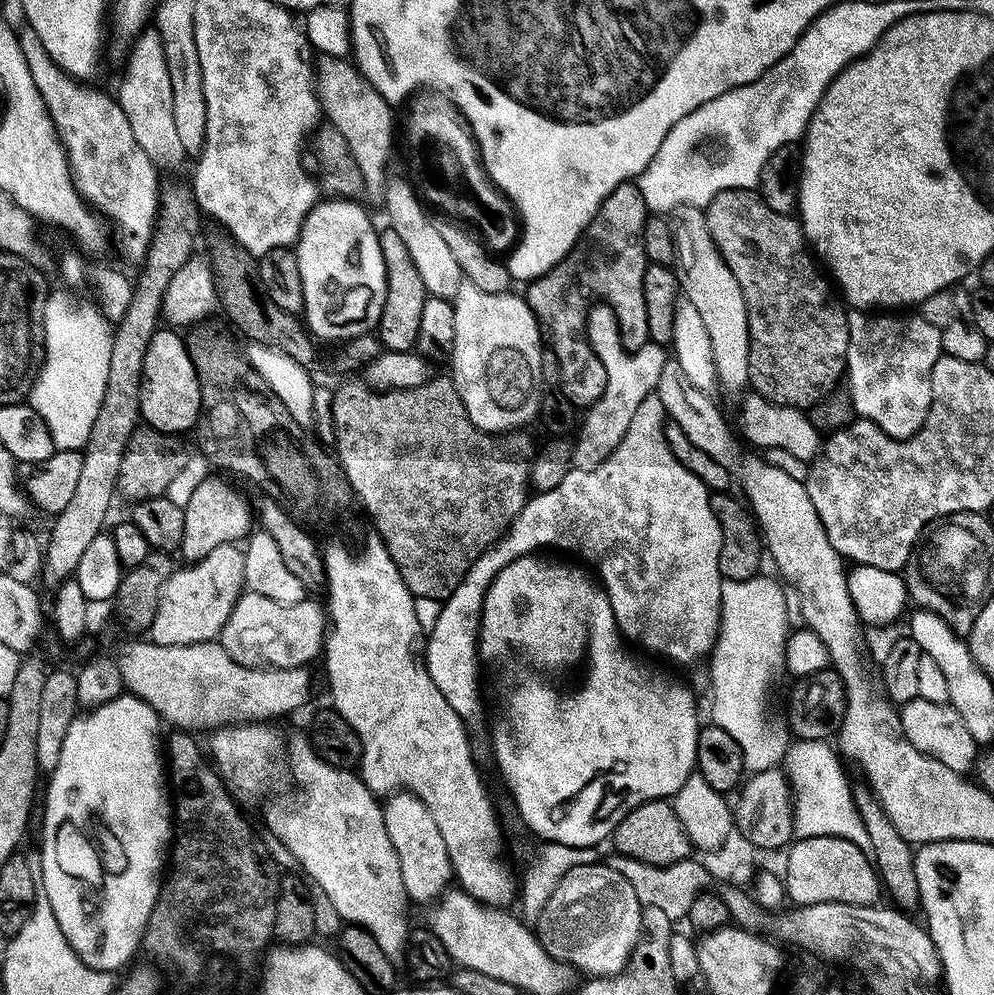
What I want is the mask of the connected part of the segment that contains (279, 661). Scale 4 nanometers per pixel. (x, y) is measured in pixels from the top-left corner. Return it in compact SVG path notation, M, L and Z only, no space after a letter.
M245 591L236 599L236 604L230 610L230 618L222 626L218 641L234 662L244 665L267 666L269 668L303 668L310 665L312 659L317 659L324 647L324 637L330 620L326 615L326 608L316 598L305 598L296 604L283 604L262 594Z

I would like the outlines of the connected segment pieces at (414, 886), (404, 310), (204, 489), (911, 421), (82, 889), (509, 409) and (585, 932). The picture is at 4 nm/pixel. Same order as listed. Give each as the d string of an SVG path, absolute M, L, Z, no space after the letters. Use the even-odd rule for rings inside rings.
M397 790L383 801L383 824L390 837L391 845L398 854L399 870L403 888L414 903L435 901L451 885L454 873L449 850L442 839L438 824L428 807L412 792Z
M390 226L381 227L379 234L382 262L386 266L386 298L380 315L378 337L389 352L411 352L416 347L418 325L422 323L422 306L429 294L422 286L418 266L414 266L414 258L410 258L410 250L406 242L402 242L402 237Z
M206 478L200 481L184 502L183 510L183 534L178 550L187 563L201 560L220 545L243 541L252 528L252 510L234 489L220 480Z
M868 310L848 312L848 366L846 384L852 393L857 417L874 422L887 436L909 440L922 425L932 404L932 371L942 354L940 329L930 326L919 314L873 314Z
M131 694L115 696L110 702L77 715L66 734L66 742L62 742L62 754L58 758L58 766L50 774L49 780L52 781L48 784L48 797L44 800L44 845L40 848L38 876L42 881L42 890L46 898L50 898L54 918L58 918L62 934L66 934L66 942L70 942L70 946L86 967L99 972L119 973L119 968L136 951L138 953L141 951L144 932L148 929L148 919L160 893L162 873L166 868L166 853L169 851L170 837L174 832L174 820L170 815L169 797L165 789L164 792L160 789L166 784L166 768L162 763L161 749L160 752L156 749L156 731L159 728L162 728L162 721L146 702Z
M464 282L461 283L460 289L456 291L454 303L454 346L450 353L450 361L452 360L452 373L450 379L454 387L458 390L458 398L462 398L462 406L466 406L466 414L470 418L470 422L474 422L474 426L478 426L484 432L493 434L508 434L513 430L520 430L523 424L528 424L533 419L537 419L540 410L540 367L542 366L542 333L540 324L536 320L536 316L532 313L527 299L523 295L515 296L515 291L506 292L487 292L478 286Z
M606 862L574 865L554 886L553 893L534 921L540 945L556 960L570 964L592 978L617 976L640 939L641 904L634 889Z

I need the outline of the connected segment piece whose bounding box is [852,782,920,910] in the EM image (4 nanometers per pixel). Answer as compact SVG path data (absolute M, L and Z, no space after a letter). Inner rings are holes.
M860 782L852 789L852 800L856 803L858 814L866 826L866 834L870 838L870 859L876 869L883 891L892 895L891 903L897 909L911 910L920 903L918 878L914 874L912 857L914 848L903 834L896 828L894 821L884 813L883 806L876 800L875 794L867 783Z

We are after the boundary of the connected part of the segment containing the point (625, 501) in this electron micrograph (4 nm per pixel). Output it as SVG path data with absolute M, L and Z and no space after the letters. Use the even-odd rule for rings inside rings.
M655 394L648 396L642 402L642 406L638 406L634 418L630 418L630 430L626 430L620 445L604 461L596 468L591 468L589 472L571 470L565 474L562 482L558 483L558 486L552 490L535 493L525 504L522 511L513 518L504 535L488 547L474 564L468 567L468 573L460 579L459 586L448 595L447 600L439 605L440 613L437 614L436 621L432 624L432 633L429 636L427 633L426 643L422 648L422 659L434 686L438 686L438 690L442 690L446 702L450 702L450 706L454 708L454 714L458 714L461 720L471 722L471 720L476 720L480 716L480 684L476 681L478 633L480 630L480 609L483 607L484 594L488 590L488 585L492 583L492 577L497 576L507 564L516 560L517 556L536 554L544 550L540 548L561 548L564 552L577 552L582 559L589 560L600 571L600 576L598 575L599 583L602 585L604 593L608 595L608 601L614 610L616 627L619 628L620 635L625 641L631 642L633 640L634 643L641 644L642 647L649 648L650 651L657 652L658 655L665 656L666 659L673 660L676 664L692 664L703 652L703 656L711 653L716 644L716 637L720 633L720 585L722 577L718 566L718 558L722 550L722 530L712 509L710 489L689 468L682 466L682 462L678 462L678 458L672 452L672 447L668 444L668 439L664 437L665 423L666 413L660 397Z

